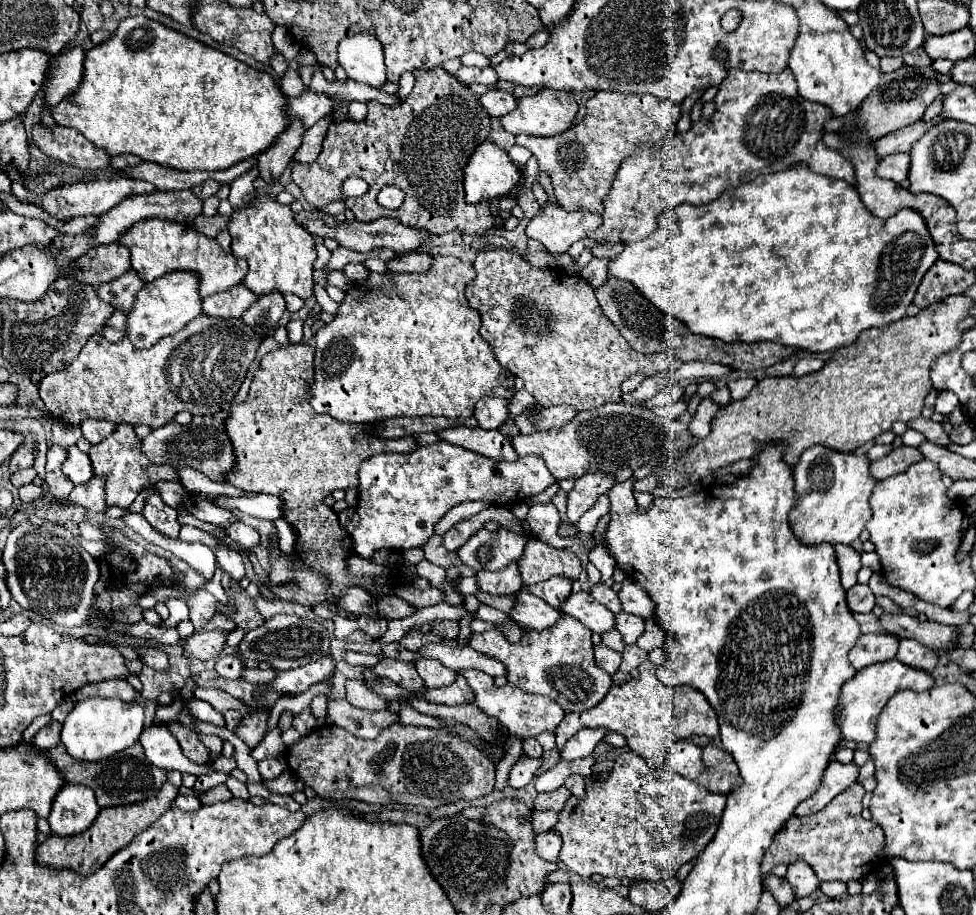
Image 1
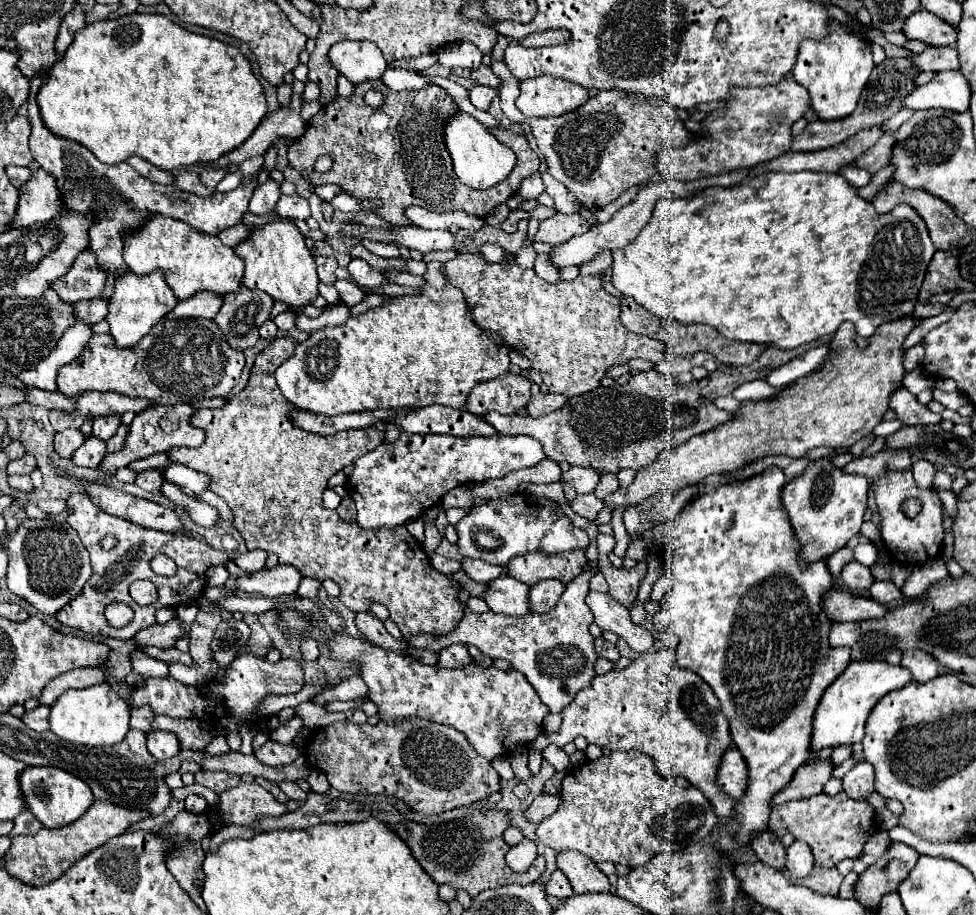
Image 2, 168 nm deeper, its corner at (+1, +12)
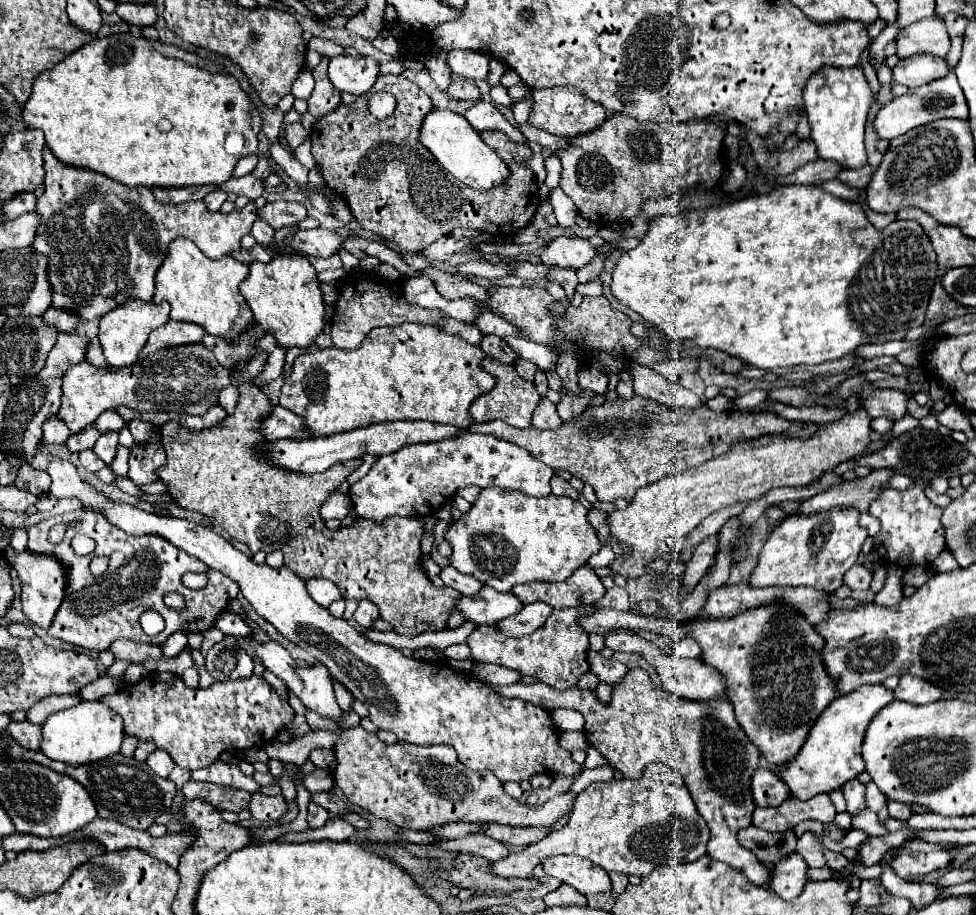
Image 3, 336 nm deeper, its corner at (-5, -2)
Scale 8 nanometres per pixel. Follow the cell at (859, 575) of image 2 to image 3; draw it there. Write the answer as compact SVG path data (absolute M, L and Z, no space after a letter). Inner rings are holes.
M863 564L851 566L851 570L845 574L843 584L847 584L851 590L867 590L871 584L871 570Z

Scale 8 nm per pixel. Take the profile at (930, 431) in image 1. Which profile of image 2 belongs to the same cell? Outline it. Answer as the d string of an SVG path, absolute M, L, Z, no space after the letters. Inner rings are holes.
M905 388L897 390L891 396L891 408L897 412L897 418L901 418L903 424L939 424L941 416L933 414L927 406L919 404L913 394L909 394Z

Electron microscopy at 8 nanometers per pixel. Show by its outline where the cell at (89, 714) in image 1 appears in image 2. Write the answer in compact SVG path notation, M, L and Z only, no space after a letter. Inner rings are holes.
M109 684L69 690L51 706L49 714L51 730L63 740L81 746L113 746L123 742L127 732L131 730L129 720L131 720L131 706Z

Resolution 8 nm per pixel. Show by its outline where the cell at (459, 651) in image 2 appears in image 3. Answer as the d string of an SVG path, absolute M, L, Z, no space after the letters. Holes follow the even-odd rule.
M453 644L445 650L445 654L447 654L447 658L453 658L453 660L465 660L471 656L467 644Z

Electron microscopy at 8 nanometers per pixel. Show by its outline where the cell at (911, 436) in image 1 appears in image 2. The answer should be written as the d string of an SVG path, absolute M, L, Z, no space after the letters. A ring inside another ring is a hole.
M895 418L895 420L891 420L891 422L885 422L885 420L883 420L883 422L873 430L873 434L875 434L875 436L885 436L885 438L887 438L887 436L895 434L901 426L903 426L903 422L901 422L899 418Z

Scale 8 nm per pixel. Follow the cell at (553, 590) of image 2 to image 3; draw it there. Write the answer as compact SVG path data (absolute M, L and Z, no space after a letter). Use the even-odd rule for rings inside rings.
M535 602L535 606L523 606L517 614L495 622L495 628L511 638L521 638L535 632L551 614L551 606L543 606L543 602Z

